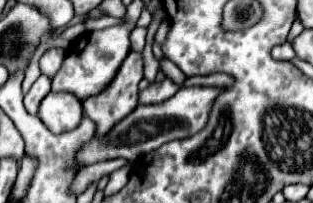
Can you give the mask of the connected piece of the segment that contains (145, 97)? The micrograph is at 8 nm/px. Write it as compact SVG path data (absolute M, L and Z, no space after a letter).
M165 78L163 82L153 82L149 88L145 88L139 94L139 102L141 104L159 104L159 102L165 102L167 98L171 98L177 90L179 90L179 86L175 82L171 82L169 78Z

